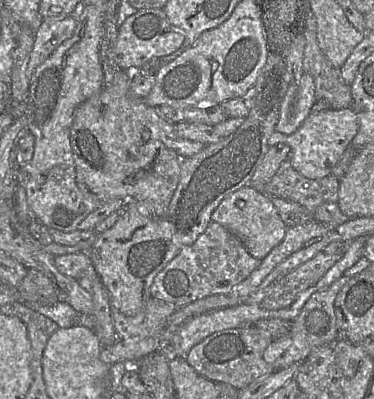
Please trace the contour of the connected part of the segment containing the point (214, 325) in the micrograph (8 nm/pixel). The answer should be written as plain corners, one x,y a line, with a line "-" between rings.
315,286
302,291
292,305
284,309
267,310
262,308
260,304
240,304
235,307
220,309
191,318
180,327
178,332
170,340
170,344
163,344
158,351
166,353
170,362
171,358
185,357
194,346
217,332
233,328
253,326
257,321
262,319
277,318
293,321
300,314
306,302
315,292
317,292

